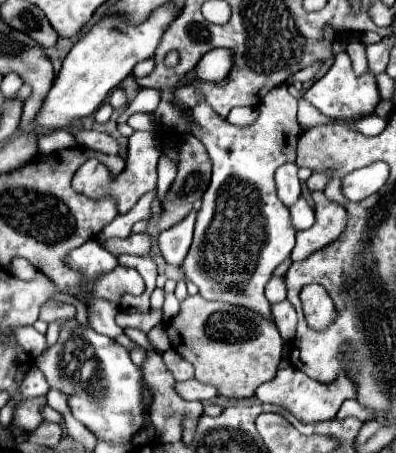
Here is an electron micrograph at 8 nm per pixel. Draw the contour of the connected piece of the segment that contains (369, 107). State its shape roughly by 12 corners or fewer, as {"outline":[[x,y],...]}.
{"outline":[[346,52],[304,100],[328,118],[374,114],[374,72],[356,76]]}

